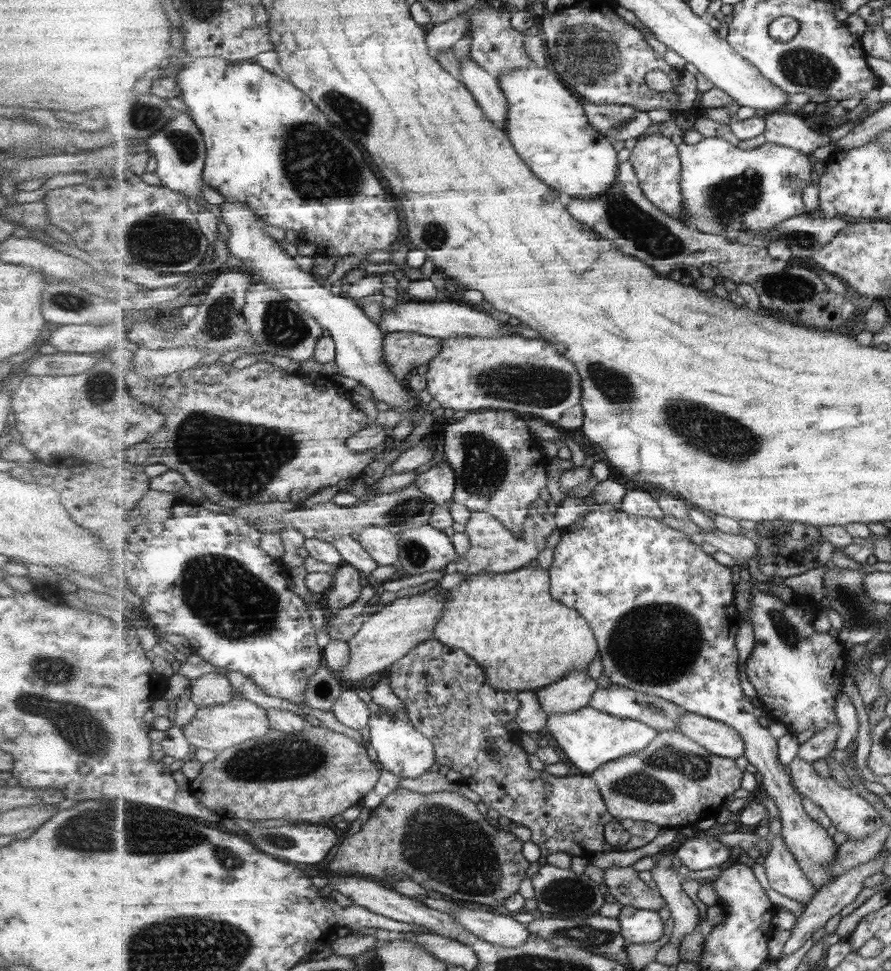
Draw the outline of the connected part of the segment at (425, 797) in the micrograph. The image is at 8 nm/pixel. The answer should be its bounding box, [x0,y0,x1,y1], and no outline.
[327,787,531,906]

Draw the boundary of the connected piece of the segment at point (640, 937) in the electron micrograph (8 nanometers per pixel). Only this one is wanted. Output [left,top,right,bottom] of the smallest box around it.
[618,905,663,946]

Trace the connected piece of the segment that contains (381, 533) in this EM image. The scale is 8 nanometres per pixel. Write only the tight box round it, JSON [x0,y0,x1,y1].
[357,526,399,566]

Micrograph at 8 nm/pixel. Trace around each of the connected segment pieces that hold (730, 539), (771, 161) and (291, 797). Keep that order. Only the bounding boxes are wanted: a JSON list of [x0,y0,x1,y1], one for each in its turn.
[[691,530,759,565],[679,137,814,245],[189,724,381,824]]

